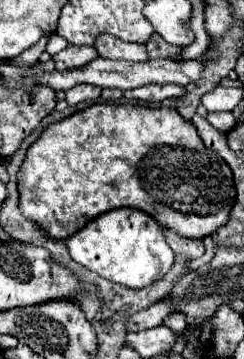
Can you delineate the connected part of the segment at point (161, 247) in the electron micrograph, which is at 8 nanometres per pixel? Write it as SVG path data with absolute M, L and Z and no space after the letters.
M112 209L102 213L92 219L88 227L80 229L80 233L74 233L66 243L76 263L130 289L142 289L156 283L174 265L174 251L168 247L162 227L150 215L136 209Z

